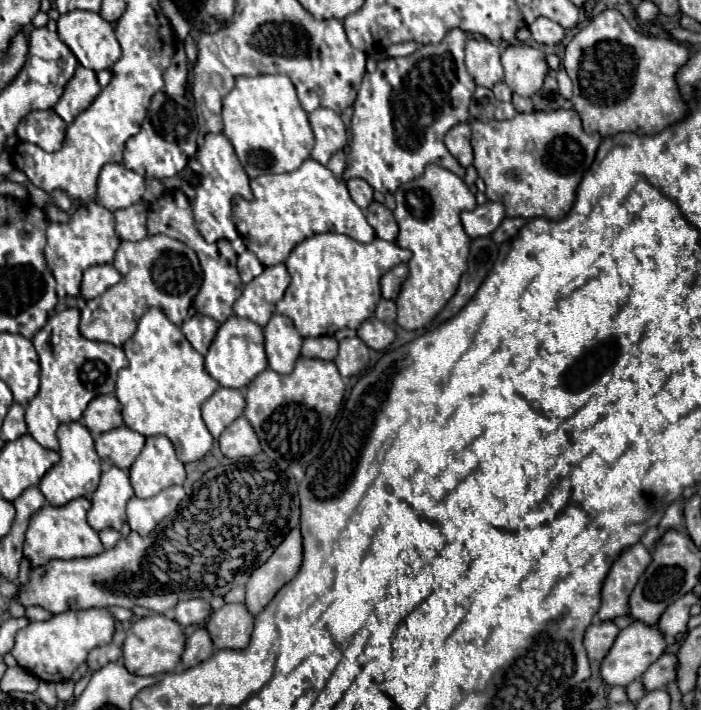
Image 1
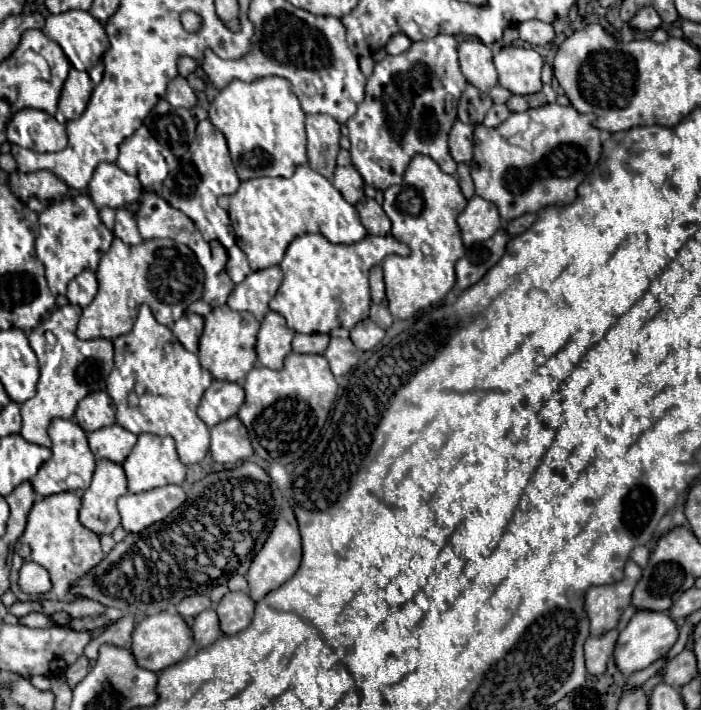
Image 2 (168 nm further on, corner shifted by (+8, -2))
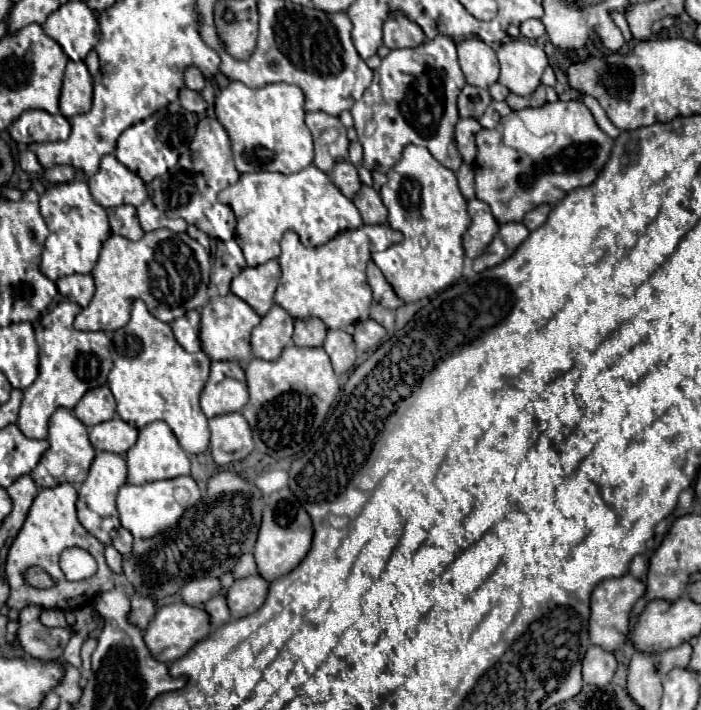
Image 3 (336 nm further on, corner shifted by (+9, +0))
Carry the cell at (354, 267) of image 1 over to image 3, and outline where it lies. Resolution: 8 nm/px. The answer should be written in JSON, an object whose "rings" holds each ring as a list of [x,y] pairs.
{"rings":[[[363,225],[355,231],[343,231],[339,233],[335,239],[331,239],[329,243],[321,245],[321,247],[305,247],[299,239],[297,233],[287,231],[281,239],[281,255],[279,255],[279,265],[281,265],[281,279],[275,291],[273,301],[279,303],[293,319],[309,319],[309,317],[317,317],[321,319],[327,329],[345,329],[347,325],[353,325],[357,321],[365,321],[369,317],[369,307],[371,307],[371,287],[367,283],[365,277],[365,267],[367,261],[371,259],[371,245],[377,249],[377,241],[385,241],[383,245],[389,247],[389,241],[403,241],[403,235],[399,231],[393,231],[387,225]]]}

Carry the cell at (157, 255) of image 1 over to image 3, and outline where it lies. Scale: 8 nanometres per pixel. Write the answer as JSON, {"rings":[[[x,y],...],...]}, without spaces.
{"rings":[[[157,229],[145,233],[139,241],[129,241],[119,235],[111,235],[101,249],[99,261],[91,275],[95,279],[95,295],[91,303],[75,317],[75,329],[79,331],[117,331],[129,321],[133,301],[145,301],[147,309],[165,323],[183,317],[189,309],[199,309],[207,303],[209,285],[209,253],[201,243],[187,233],[175,233],[169,229]]]}

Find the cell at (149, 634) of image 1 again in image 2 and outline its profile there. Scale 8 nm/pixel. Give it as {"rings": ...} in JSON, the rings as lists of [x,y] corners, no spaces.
{"rings":[[[168,611],[144,617],[136,625],[136,631],[132,635],[132,651],[136,655],[136,661],[140,663],[140,667],[146,667],[150,671],[162,671],[168,665],[178,663],[180,659],[186,657],[192,645],[194,645],[194,635],[188,623],[178,613],[168,613]]]}

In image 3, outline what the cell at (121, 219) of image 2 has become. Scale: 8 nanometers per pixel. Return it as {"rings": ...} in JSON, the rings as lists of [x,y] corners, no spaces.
{"rings":[[[119,205],[119,207],[111,207],[107,209],[109,213],[109,223],[111,223],[111,231],[115,235],[127,237],[131,241],[139,241],[143,237],[143,229],[139,227],[137,221],[137,211],[133,205]]]}

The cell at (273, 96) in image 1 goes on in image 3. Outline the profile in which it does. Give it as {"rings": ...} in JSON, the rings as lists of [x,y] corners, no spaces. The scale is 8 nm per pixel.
{"rings":[[[231,81],[217,95],[215,115],[229,133],[239,173],[277,171],[289,175],[313,163],[313,141],[305,125],[303,101],[303,91],[289,83],[269,83],[259,89],[249,89],[239,81]]]}

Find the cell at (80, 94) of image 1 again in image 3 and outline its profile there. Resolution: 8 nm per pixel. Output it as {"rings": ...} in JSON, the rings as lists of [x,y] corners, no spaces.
{"rings":[[[69,61],[59,99],[61,113],[67,119],[79,113],[87,113],[91,109],[91,99],[93,99],[93,81],[85,63]]]}

